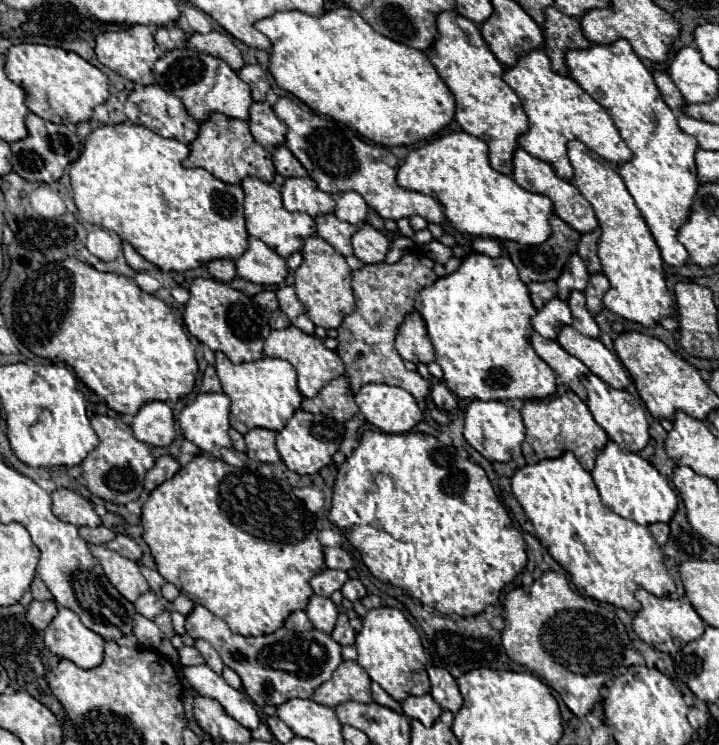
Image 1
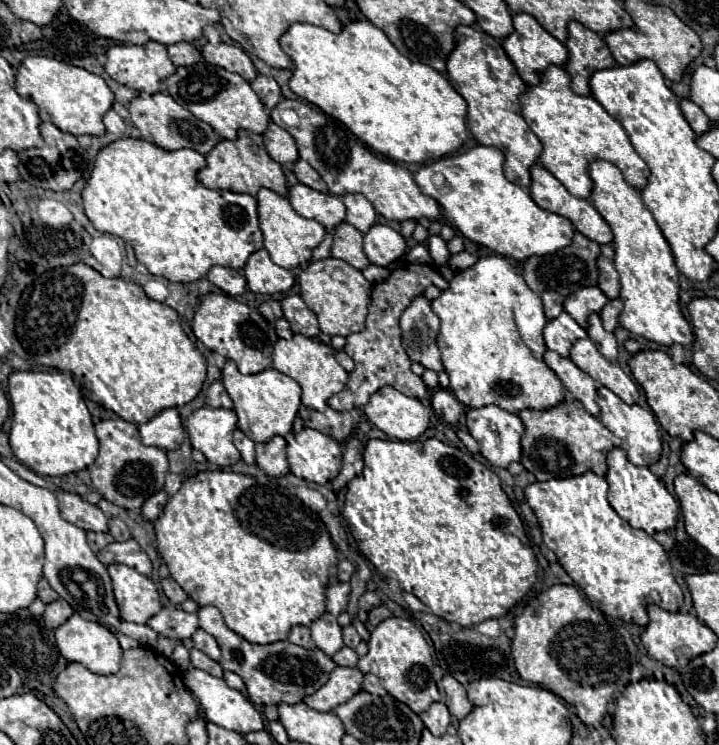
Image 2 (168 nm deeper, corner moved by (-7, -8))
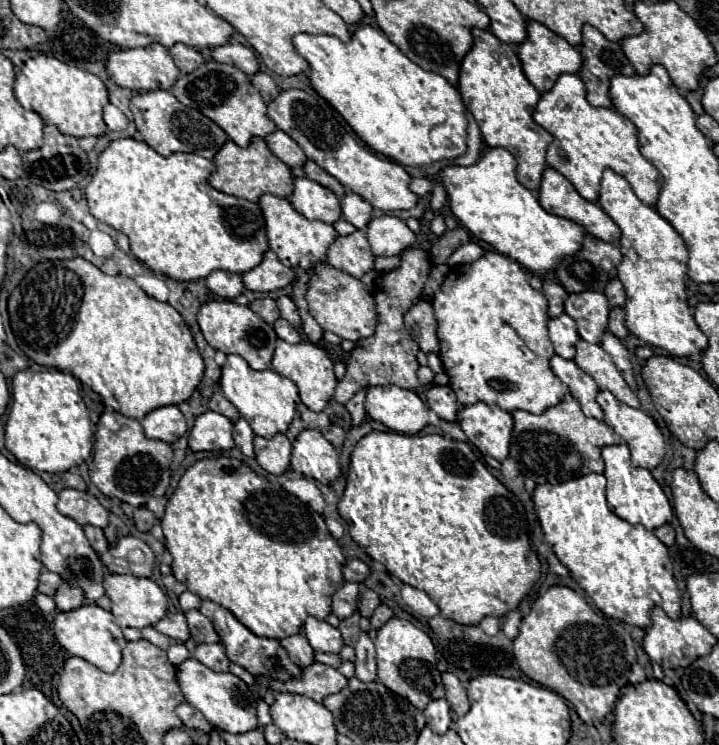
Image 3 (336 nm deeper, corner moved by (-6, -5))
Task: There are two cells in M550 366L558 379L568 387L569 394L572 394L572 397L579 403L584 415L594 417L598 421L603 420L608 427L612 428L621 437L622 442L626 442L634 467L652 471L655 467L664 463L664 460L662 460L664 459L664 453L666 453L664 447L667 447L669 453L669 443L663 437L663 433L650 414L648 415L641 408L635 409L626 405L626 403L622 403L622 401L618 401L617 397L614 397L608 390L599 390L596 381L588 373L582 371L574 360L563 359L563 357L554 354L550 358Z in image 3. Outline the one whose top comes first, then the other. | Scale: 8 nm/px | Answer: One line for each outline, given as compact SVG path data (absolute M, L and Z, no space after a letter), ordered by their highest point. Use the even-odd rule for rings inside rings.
M554 354L550 358L550 366L558 379L568 387L569 394L572 394L579 403L584 415L602 421L604 413L602 407L596 402L596 396L599 393L596 381L582 371L574 360L563 359Z
M599 390L596 402L603 409L604 423L621 437L622 442L626 442L626 445L628 445L631 462L634 467L652 471L655 467L664 463L664 460L662 460L664 459L664 453L666 453L664 447L667 447L669 453L669 443L663 437L663 433L650 414L648 415L641 408L635 409L634 407L630 407L630 405L626 405L626 403L622 403L622 401L618 401L617 397L614 397L608 390Z

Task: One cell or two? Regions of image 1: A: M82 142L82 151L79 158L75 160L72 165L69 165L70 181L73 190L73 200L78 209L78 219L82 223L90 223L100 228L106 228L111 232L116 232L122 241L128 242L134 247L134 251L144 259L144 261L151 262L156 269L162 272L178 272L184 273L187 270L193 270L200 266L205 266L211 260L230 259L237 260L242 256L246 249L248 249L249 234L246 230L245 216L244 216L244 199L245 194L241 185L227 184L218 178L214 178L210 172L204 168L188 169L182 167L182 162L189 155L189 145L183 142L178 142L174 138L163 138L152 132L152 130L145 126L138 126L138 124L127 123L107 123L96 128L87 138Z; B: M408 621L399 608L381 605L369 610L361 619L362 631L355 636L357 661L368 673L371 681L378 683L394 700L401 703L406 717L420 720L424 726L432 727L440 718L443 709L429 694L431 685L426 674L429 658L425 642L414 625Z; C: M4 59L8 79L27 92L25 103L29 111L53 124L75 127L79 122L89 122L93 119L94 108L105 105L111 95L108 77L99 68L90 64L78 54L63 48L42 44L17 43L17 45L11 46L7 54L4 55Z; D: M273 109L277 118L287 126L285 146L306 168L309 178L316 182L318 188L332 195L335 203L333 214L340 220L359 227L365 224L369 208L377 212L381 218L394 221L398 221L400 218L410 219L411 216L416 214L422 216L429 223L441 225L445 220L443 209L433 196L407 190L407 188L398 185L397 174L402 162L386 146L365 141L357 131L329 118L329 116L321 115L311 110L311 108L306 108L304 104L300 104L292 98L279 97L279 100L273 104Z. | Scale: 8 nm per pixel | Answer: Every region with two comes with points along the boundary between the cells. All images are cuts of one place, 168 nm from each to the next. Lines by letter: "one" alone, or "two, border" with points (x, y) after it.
A: one
B: two, border (428, 693), (409, 695), (401, 703)
C: one
D: two, border (331, 194), (336, 191), (355, 191), (369, 207)

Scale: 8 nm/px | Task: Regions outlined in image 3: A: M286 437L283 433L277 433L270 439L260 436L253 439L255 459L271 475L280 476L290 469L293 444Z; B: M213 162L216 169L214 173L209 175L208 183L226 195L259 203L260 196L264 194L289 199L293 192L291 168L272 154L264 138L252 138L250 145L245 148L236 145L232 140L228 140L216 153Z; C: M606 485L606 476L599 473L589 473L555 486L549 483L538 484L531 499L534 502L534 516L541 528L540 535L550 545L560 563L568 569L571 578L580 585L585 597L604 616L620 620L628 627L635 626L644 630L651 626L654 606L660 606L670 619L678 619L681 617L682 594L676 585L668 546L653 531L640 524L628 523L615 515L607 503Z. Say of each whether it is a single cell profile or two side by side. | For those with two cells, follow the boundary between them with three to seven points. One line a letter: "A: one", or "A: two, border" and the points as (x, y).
A: one
B: one
C: one

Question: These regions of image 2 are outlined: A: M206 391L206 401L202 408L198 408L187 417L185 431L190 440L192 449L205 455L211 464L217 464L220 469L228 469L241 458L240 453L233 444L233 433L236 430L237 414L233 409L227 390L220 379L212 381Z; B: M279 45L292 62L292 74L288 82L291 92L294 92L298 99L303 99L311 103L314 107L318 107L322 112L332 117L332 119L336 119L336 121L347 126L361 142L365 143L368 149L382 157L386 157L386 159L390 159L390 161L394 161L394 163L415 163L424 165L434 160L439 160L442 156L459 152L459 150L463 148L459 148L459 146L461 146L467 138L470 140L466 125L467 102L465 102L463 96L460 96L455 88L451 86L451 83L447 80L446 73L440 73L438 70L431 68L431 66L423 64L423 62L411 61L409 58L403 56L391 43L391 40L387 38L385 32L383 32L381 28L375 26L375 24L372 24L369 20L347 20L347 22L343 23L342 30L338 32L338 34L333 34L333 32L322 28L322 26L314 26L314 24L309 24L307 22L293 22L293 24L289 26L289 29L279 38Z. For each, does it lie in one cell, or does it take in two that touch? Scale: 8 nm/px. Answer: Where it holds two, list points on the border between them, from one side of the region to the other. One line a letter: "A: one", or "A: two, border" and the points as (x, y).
A: two, border (205, 404), (218, 407), (231, 409)
B: one

